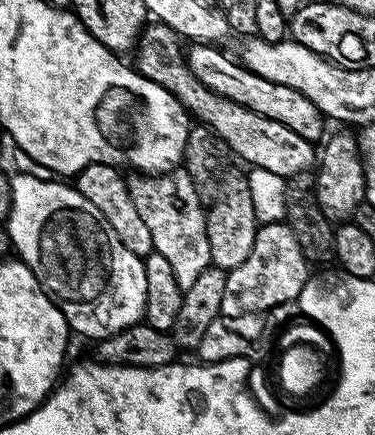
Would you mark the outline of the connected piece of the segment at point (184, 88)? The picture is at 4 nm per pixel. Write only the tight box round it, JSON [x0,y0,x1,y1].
[135,21,319,181]

